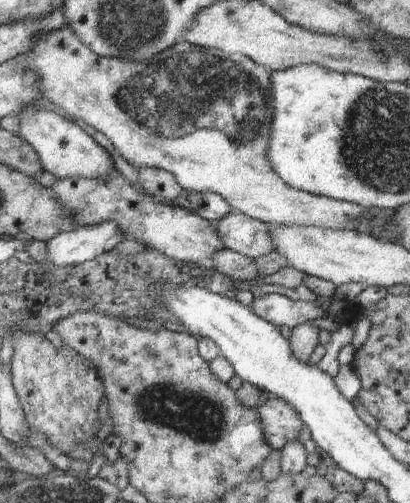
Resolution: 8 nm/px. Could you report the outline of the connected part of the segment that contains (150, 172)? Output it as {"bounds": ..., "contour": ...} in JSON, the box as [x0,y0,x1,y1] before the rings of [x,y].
{"bounds":[138,168,182,202],"contour":[[[159,168],[138,169],[140,184],[155,198],[166,198],[174,202],[180,194],[182,187],[177,183],[176,177],[168,171]]]}

